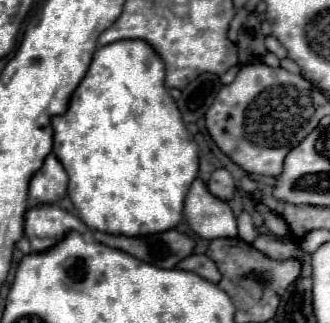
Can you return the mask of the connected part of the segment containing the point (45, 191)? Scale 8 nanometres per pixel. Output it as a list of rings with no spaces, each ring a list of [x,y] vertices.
[[[55,154],[43,160],[43,166],[33,174],[29,182],[29,204],[59,202],[67,194],[67,174]]]

